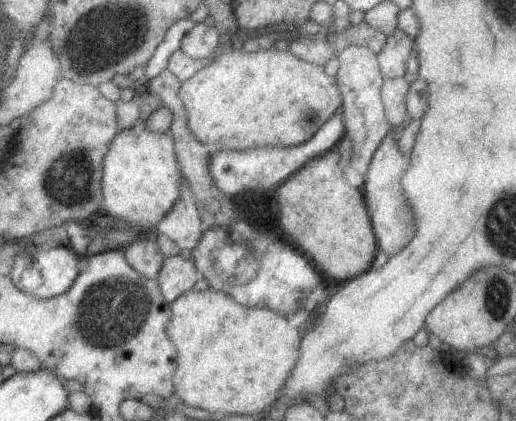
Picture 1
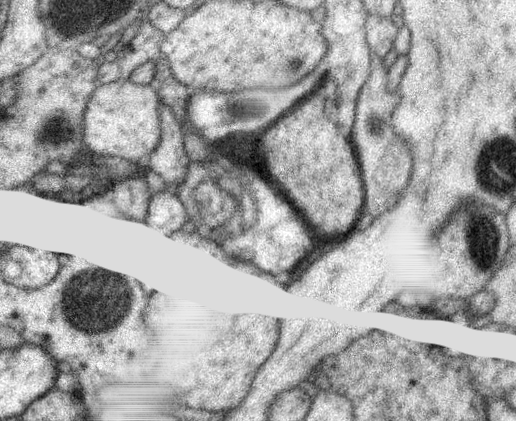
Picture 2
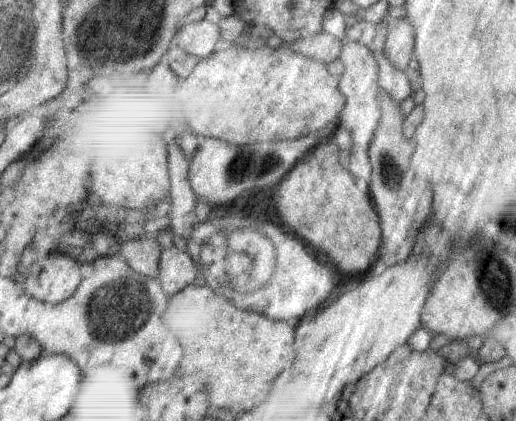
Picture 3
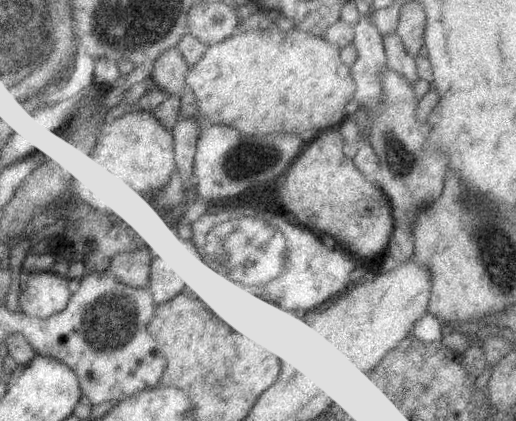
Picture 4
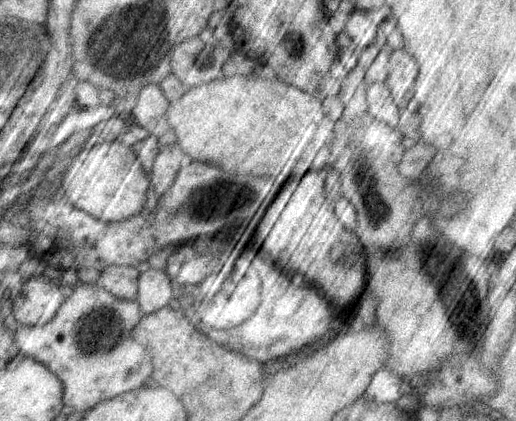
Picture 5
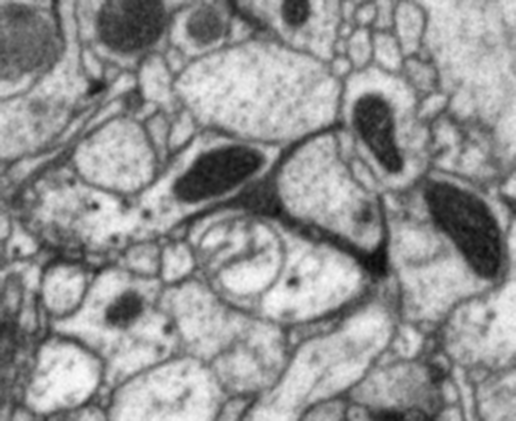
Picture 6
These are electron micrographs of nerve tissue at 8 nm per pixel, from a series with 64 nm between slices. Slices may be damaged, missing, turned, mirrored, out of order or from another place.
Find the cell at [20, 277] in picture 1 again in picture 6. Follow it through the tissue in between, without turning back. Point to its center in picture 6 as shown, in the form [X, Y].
[65, 285]

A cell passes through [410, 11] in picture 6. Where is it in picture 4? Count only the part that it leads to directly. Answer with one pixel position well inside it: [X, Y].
[411, 31]

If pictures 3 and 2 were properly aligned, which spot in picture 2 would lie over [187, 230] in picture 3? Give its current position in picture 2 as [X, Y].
[175, 169]

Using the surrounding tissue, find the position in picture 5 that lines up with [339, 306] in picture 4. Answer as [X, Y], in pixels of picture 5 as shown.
[301, 357]

